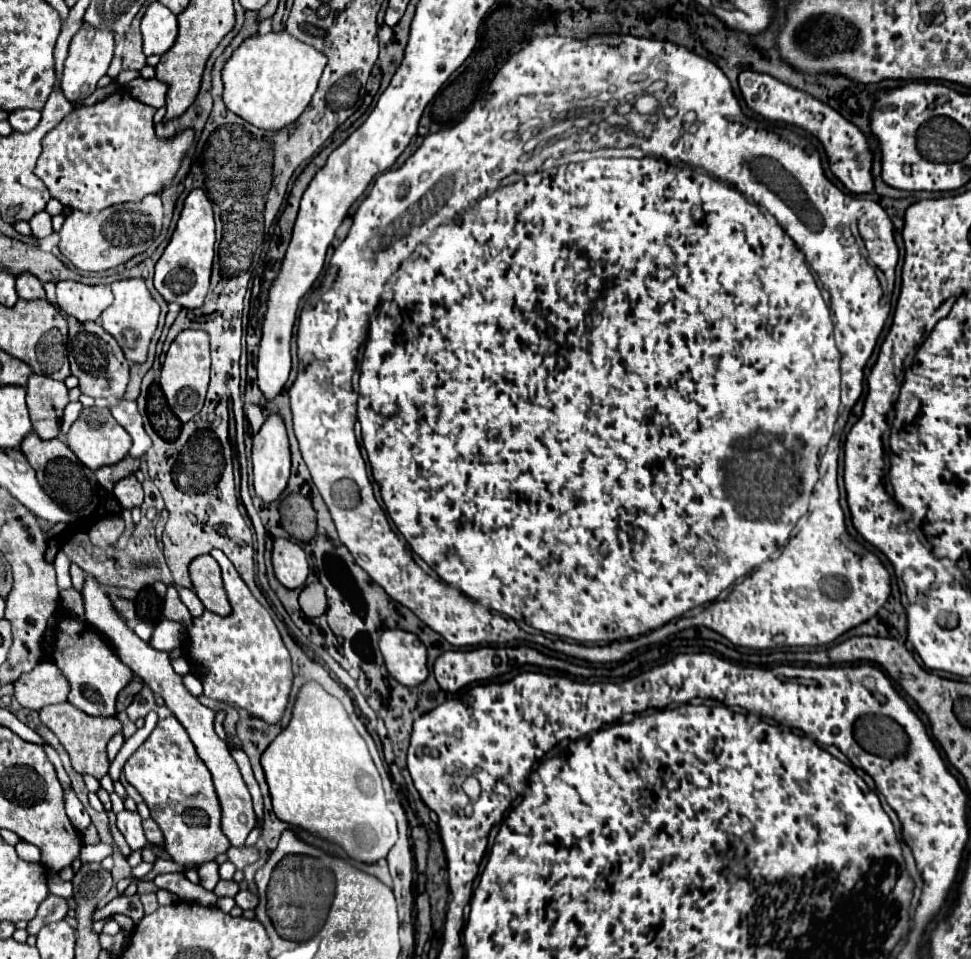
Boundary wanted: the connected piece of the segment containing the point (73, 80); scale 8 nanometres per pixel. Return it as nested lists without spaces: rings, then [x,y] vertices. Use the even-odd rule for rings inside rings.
[[[88,23],[82,25],[82,29],[70,41],[70,51],[64,61],[64,75],[60,81],[62,93],[68,101],[78,101],[78,99],[84,99],[90,93],[94,93],[98,79],[104,77],[110,67],[114,49],[116,49],[116,43],[114,43],[114,33],[110,33],[110,29],[98,29]]]

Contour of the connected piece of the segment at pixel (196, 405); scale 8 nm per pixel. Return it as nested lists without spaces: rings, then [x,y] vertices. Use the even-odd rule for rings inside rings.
[[[182,331],[174,343],[170,345],[166,353],[166,361],[162,365],[162,375],[160,375],[160,387],[166,395],[166,401],[174,415],[182,421],[188,423],[194,415],[202,411],[206,389],[208,389],[208,379],[210,379],[211,356],[210,345],[208,345],[208,333],[204,331]]]

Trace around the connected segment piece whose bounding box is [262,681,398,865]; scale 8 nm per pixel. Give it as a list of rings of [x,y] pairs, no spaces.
[[[310,681],[300,689],[292,711],[292,721],[262,753],[262,767],[266,773],[266,783],[270,787],[274,813],[280,821],[310,831],[314,833],[314,837],[336,843],[348,853],[350,859],[366,865],[386,859],[388,851],[398,841],[396,819],[388,809],[382,779],[372,763],[364,739],[358,735],[342,703],[336,697],[328,695],[318,683]]]

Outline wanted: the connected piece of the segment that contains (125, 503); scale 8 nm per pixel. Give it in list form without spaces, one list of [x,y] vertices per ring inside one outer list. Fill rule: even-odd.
[[[126,477],[124,481],[118,481],[114,485],[114,495],[120,501],[120,505],[124,509],[132,509],[132,507],[140,507],[142,505],[142,485],[136,481],[136,477]]]

